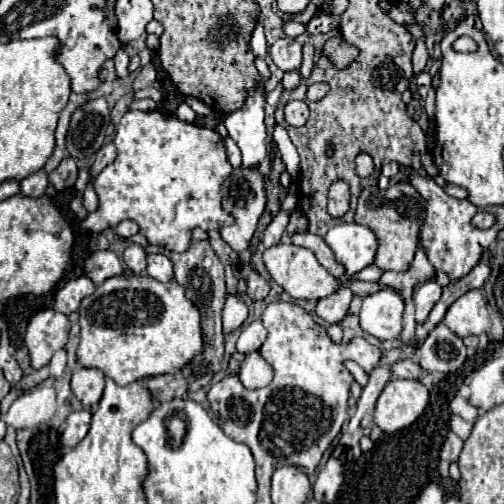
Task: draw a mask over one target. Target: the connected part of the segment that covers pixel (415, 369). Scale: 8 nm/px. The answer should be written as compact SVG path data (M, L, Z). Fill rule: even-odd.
M402 359L402 361L394 363L394 375L396 375L396 377L402 377L402 379L420 381L420 377L422 377L422 367L420 367L414 359Z

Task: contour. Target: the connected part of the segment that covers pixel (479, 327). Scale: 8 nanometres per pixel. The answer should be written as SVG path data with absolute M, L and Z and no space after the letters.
M482 289L468 291L456 299L444 315L444 325L450 327L458 337L486 333L490 327L490 315Z

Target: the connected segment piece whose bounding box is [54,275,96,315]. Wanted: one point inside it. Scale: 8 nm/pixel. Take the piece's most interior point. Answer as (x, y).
(68, 297)

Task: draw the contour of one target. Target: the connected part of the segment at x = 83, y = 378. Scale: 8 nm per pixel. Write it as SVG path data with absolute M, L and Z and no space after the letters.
M82 367L72 375L74 395L88 407L96 405L104 391L104 373L94 367Z

